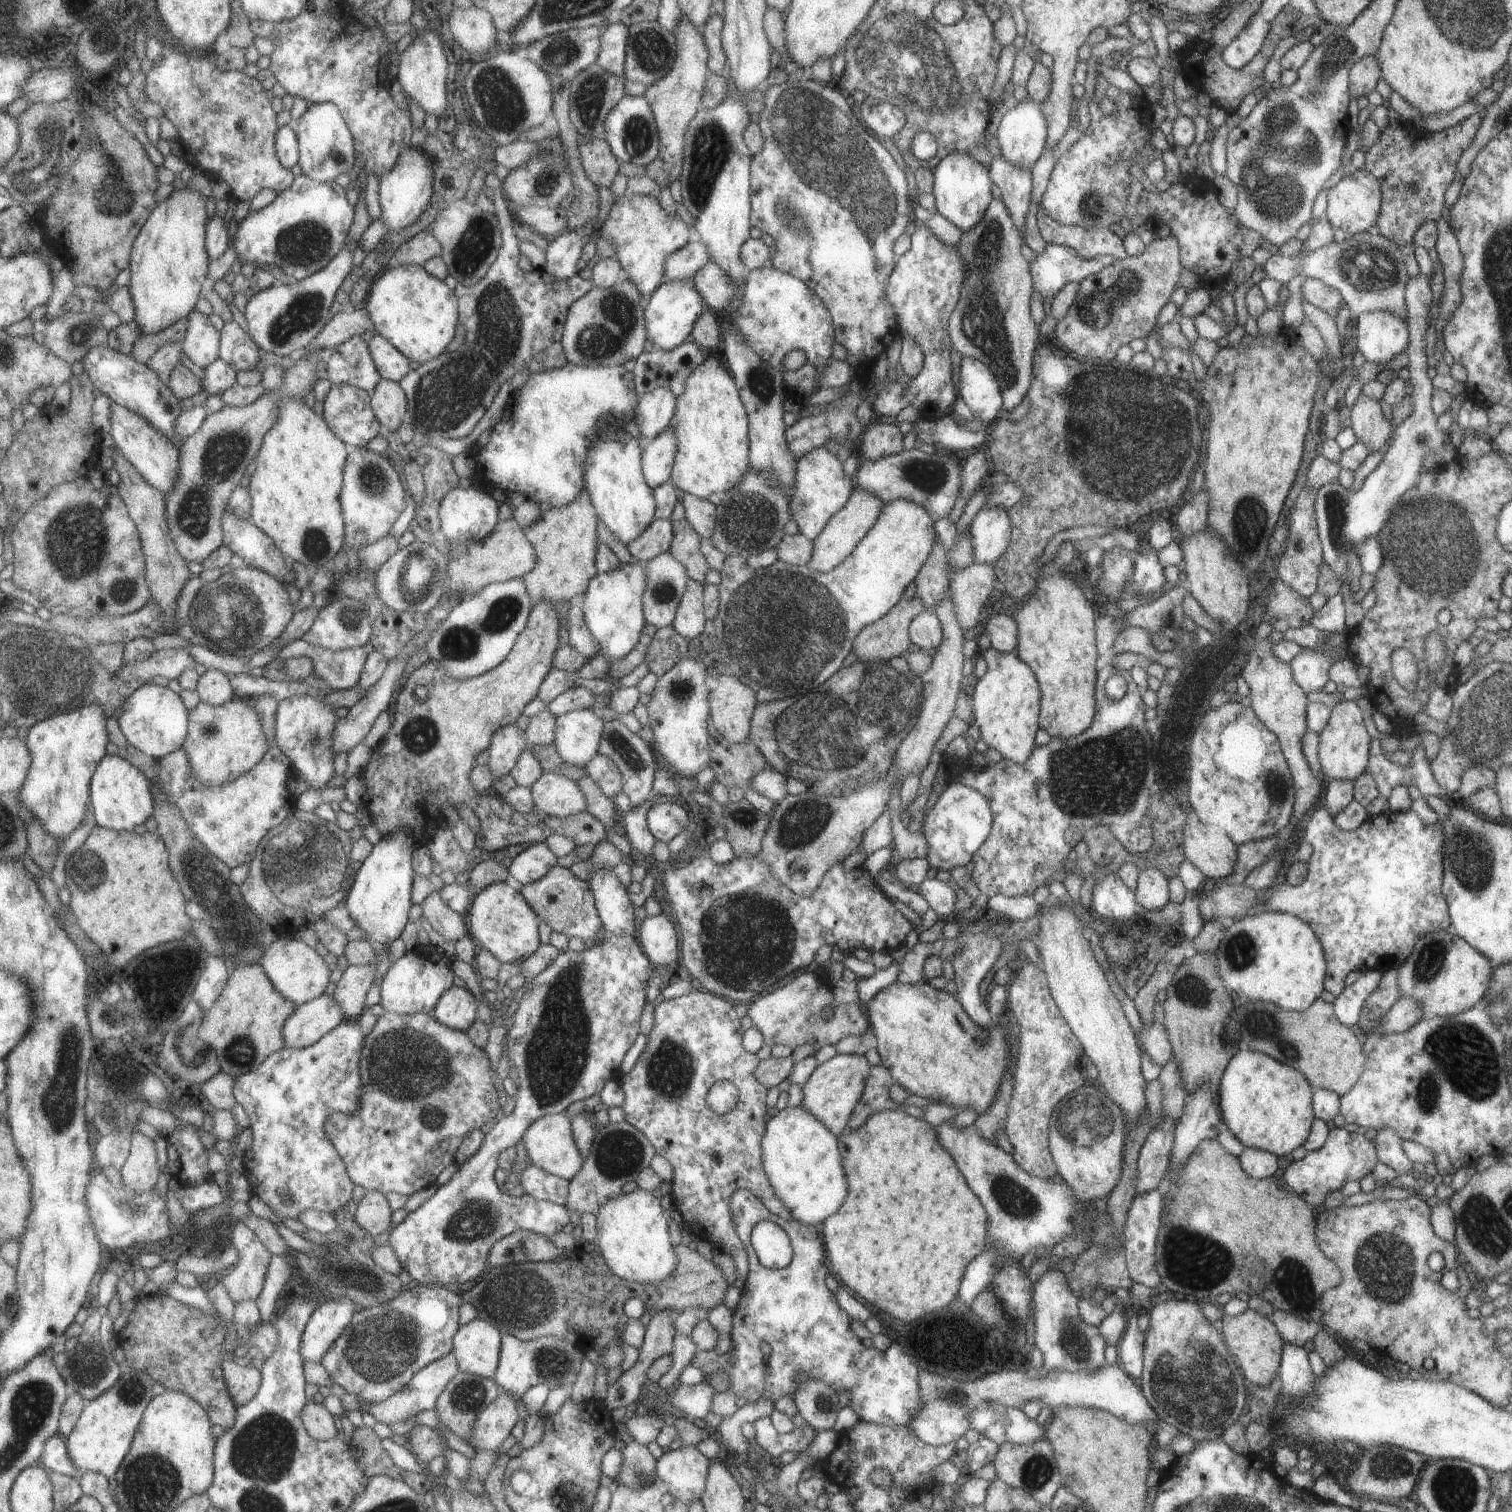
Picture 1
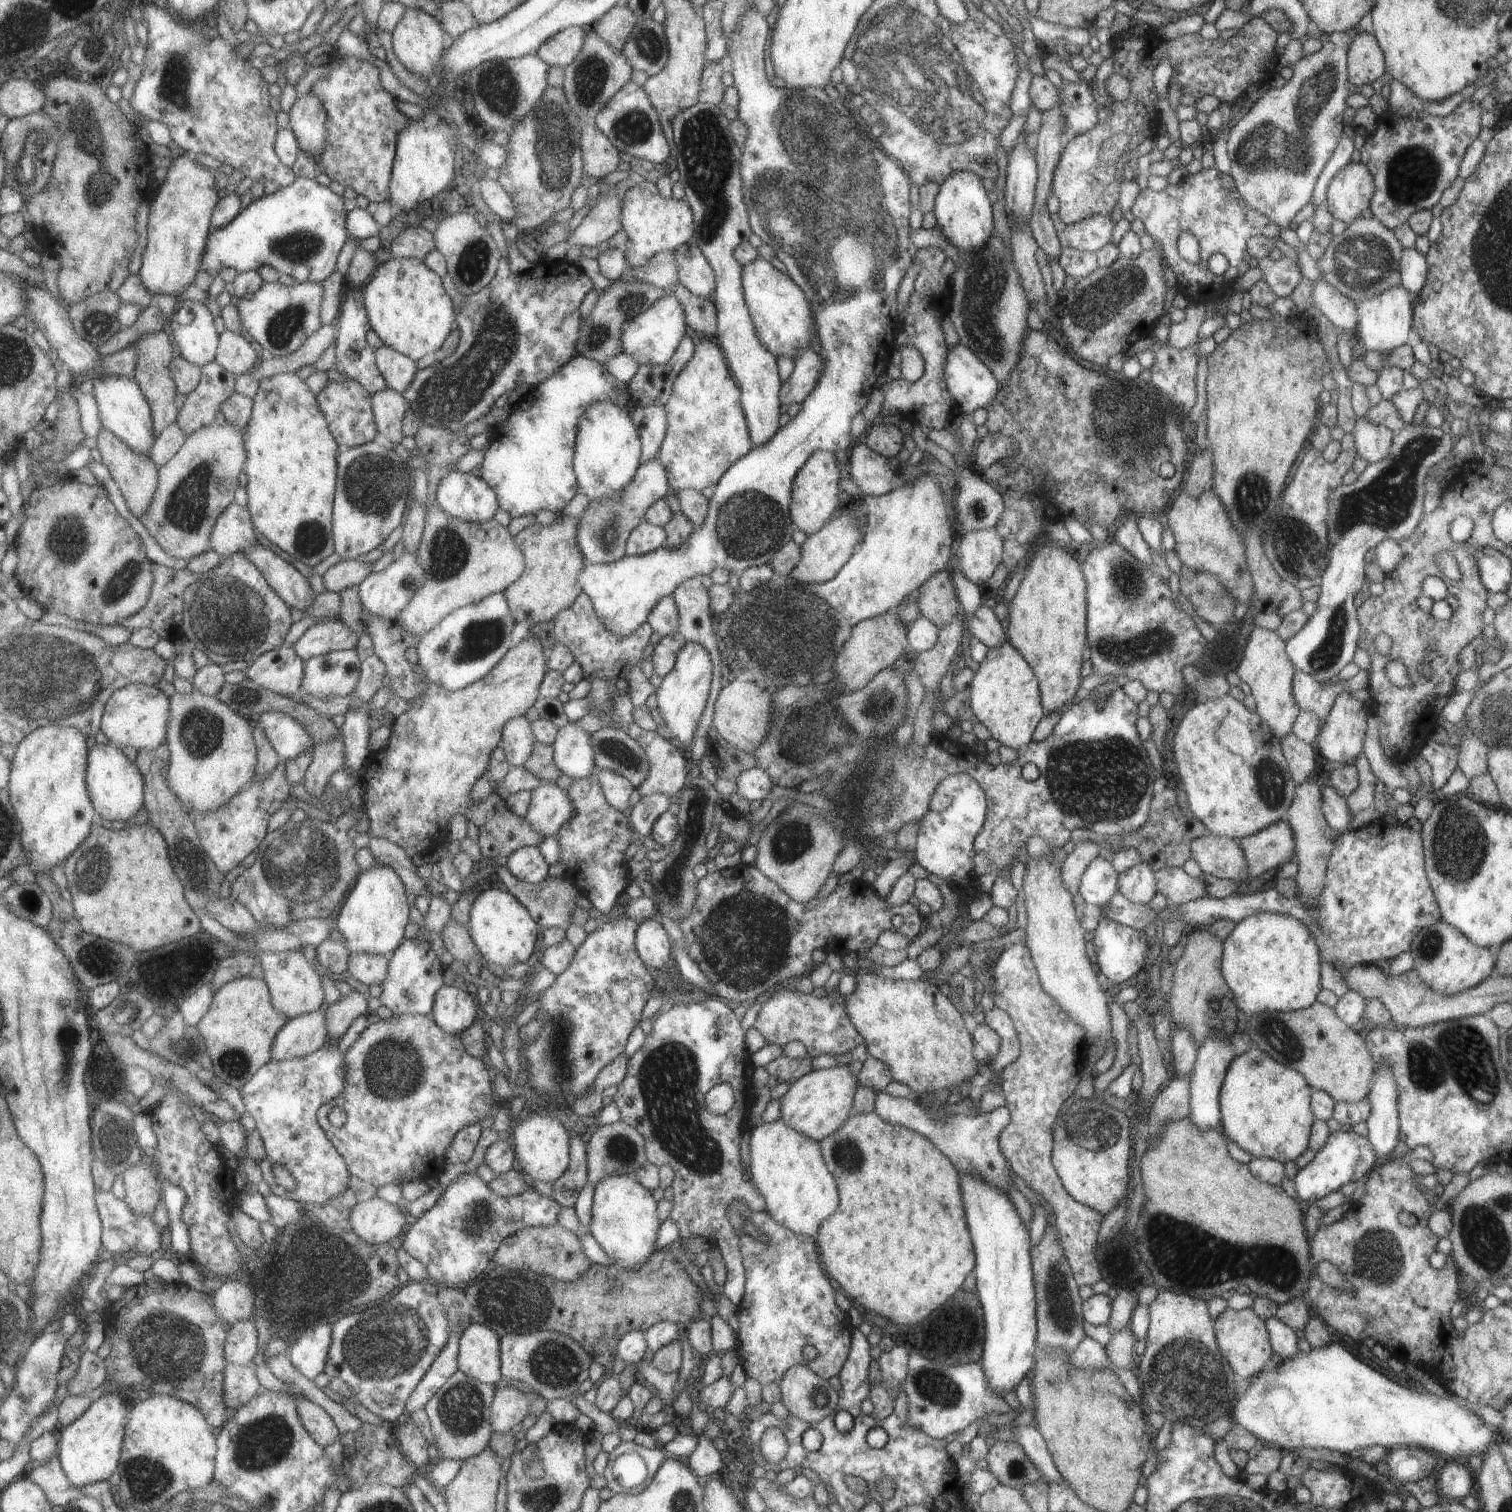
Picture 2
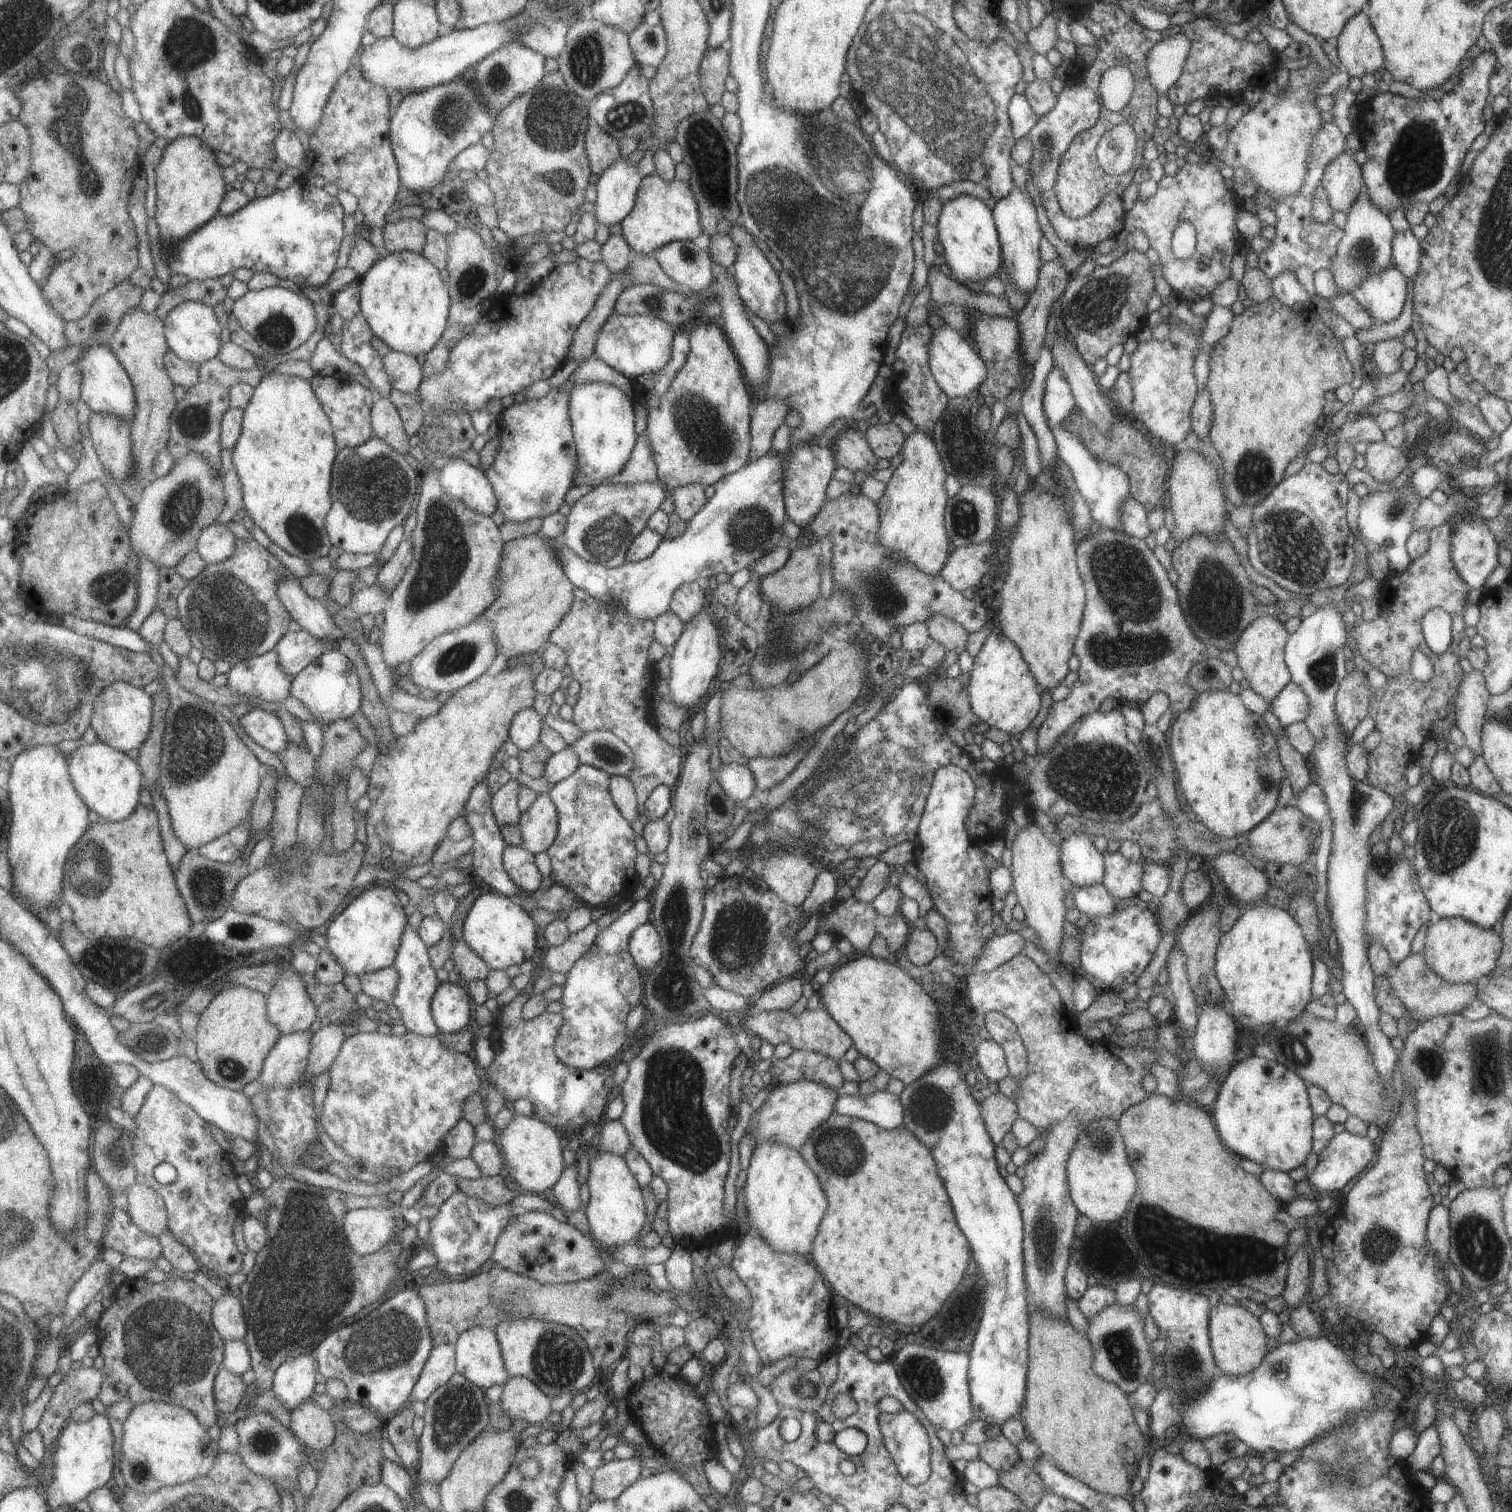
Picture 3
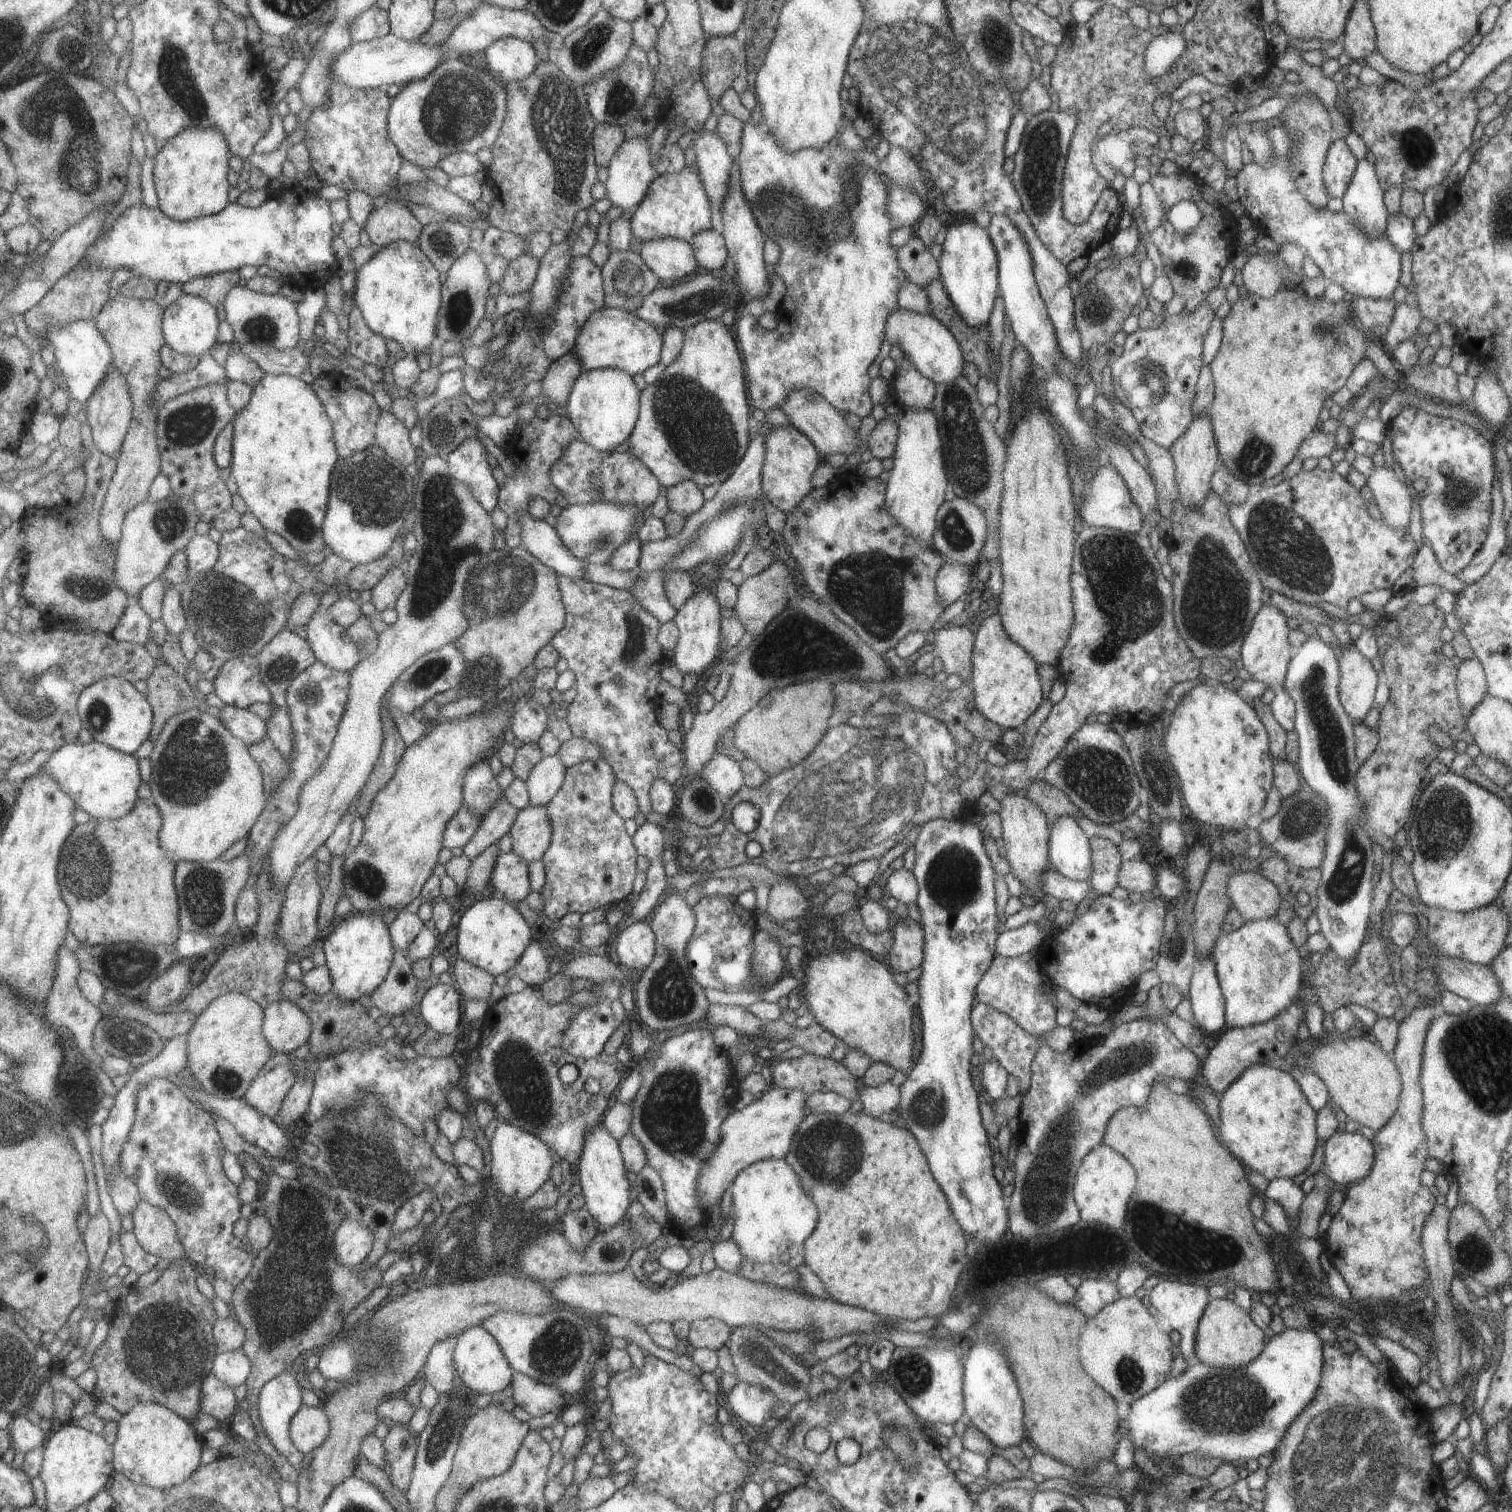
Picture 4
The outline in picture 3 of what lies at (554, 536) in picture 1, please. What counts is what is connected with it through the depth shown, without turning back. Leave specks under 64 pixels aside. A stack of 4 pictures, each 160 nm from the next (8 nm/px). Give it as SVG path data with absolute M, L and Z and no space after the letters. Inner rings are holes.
M539 533L511 539L504 542L503 556L494 574L496 598L480 618L492 625L492 635L496 643L496 654L503 654L508 659L518 654L533 654L547 643L550 632L561 622L569 612L574 586L567 580L563 569L558 565L548 541L539 536Z

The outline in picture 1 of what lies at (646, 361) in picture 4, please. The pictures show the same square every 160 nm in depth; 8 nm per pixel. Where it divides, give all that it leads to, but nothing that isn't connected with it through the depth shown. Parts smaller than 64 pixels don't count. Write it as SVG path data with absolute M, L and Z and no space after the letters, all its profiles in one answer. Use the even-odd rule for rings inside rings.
M672 280L661 283L650 294L647 306L643 311L646 338L651 341L652 348L668 351L679 346L683 341L690 340L694 320L705 309L709 308L695 292L691 280Z

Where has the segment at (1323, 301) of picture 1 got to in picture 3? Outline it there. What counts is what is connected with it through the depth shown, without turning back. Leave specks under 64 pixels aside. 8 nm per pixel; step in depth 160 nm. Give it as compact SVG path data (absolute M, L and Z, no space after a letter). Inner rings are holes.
M1341 291L1336 297L1327 301L1331 312L1343 317L1355 331L1375 327L1373 317L1355 300L1350 292Z

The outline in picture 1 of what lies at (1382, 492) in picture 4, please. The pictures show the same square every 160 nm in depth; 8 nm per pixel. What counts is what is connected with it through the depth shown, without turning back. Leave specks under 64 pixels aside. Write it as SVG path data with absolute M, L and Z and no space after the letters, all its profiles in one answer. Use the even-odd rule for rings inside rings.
M1359 394L1350 410L1350 426L1349 430L1354 432L1355 441L1362 442L1367 449L1368 455L1372 452L1377 452L1385 446L1385 442L1390 440L1391 424L1385 418L1385 415L1380 409L1379 403L1376 400L1364 397Z

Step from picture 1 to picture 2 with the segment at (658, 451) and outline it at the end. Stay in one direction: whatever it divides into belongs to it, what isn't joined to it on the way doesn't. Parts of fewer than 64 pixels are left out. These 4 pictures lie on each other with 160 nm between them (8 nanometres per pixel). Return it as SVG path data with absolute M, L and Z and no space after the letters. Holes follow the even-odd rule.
M651 458L645 464L639 464L633 480L619 492L613 500L590 500L577 522L577 548L584 559L591 563L616 562L625 555L627 536L631 530L643 521L643 514L655 500L669 494L669 484L665 468L659 458Z

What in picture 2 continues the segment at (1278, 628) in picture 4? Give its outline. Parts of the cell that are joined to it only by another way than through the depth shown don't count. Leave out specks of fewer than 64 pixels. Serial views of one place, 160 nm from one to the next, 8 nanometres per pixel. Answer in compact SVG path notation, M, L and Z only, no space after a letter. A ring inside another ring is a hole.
M1254 627L1247 638L1236 674L1241 682L1249 685L1251 696L1255 699L1256 714L1265 722L1274 737L1279 739L1291 732L1291 726L1300 712L1291 694L1294 670L1293 664L1285 654L1283 640L1274 631Z

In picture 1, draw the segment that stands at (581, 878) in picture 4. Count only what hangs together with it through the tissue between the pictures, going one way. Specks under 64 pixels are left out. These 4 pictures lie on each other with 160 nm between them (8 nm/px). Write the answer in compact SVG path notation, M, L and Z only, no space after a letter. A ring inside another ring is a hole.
M609 867L595 868L587 881L599 920L609 935L636 936L637 924L633 917L634 906L627 897L628 892L619 883Z

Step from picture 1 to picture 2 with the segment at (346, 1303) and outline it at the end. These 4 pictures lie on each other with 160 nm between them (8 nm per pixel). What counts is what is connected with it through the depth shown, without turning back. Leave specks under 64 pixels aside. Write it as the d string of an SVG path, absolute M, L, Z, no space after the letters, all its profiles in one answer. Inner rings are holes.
M323 1322L309 1326L309 1330L295 1339L289 1350L295 1368L311 1381L324 1372L327 1366L333 1344L333 1325Z

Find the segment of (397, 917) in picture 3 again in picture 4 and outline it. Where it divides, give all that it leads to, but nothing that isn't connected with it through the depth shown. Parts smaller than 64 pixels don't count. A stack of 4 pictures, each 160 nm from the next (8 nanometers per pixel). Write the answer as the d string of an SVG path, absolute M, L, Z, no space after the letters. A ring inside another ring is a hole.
M349 913L335 927L334 931L324 938L323 950L326 963L333 979L333 992L345 1002L358 1001L363 996L372 996L390 975L393 964L393 940L389 927L385 926L382 915Z

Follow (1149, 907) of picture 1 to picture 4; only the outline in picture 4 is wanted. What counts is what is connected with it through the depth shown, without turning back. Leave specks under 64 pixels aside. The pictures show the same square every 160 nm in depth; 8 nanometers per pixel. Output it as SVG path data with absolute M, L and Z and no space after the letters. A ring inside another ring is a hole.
M1088 838L1091 874L1088 884L1099 895L1108 894L1116 886L1116 874L1121 862L1119 851L1108 839Z

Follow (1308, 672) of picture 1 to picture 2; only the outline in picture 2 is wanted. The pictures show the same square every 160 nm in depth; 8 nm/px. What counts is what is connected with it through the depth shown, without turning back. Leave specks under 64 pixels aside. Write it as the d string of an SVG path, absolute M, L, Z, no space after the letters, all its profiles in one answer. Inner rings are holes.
M1294 670L1291 694L1299 711L1311 712L1322 722L1325 721L1334 699L1342 689L1338 681L1315 682L1313 676Z

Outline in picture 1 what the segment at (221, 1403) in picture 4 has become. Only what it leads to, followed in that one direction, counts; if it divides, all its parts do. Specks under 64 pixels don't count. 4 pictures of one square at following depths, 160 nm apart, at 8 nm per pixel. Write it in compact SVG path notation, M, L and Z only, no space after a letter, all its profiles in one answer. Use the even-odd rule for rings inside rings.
M231 1358L223 1363L224 1373L228 1380L229 1392L238 1407L249 1402L258 1392L262 1385L262 1371L241 1366Z

